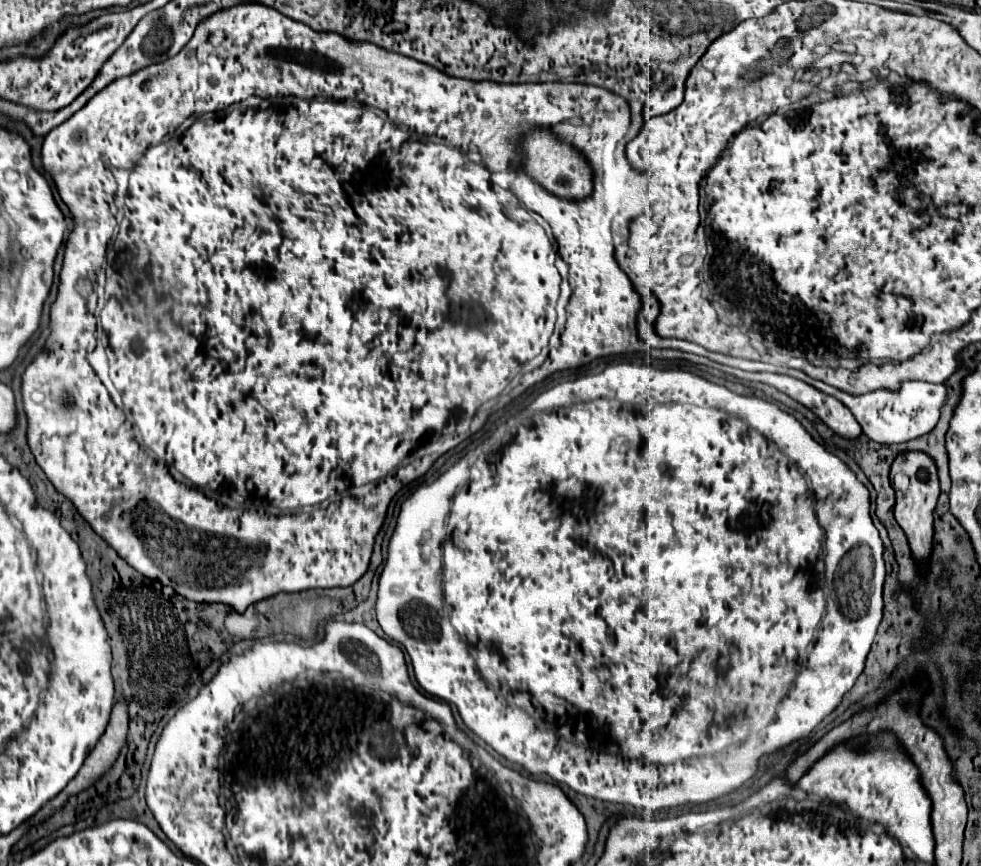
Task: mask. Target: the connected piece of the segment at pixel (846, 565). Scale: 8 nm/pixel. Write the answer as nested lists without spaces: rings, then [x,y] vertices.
[[[613,363],[598,374],[587,374],[556,384],[541,393],[528,405],[527,409],[531,410],[530,414],[521,424],[516,425],[515,423],[514,425],[515,416],[512,416],[504,424],[499,425],[489,436],[491,441],[485,441],[483,445],[478,445],[468,451],[452,466],[451,470],[448,469],[435,482],[424,483],[423,486],[419,486],[403,502],[399,518],[397,518],[397,524],[395,524],[395,532],[393,532],[391,542],[389,542],[385,568],[383,568],[381,578],[379,578],[379,592],[377,592],[377,604],[375,604],[379,626],[383,628],[383,632],[389,638],[399,642],[407,650],[407,654],[411,658],[411,664],[413,664],[415,678],[417,678],[419,686],[425,692],[429,692],[431,696],[443,698],[449,704],[455,704],[459,714],[461,714],[461,718],[463,718],[463,722],[465,722],[465,726],[469,730],[473,730],[481,740],[485,740],[497,754],[505,756],[513,764],[519,764],[521,768],[525,768],[533,776],[547,774],[557,784],[567,784],[571,790],[575,790],[575,792],[579,792],[583,796],[591,796],[591,798],[603,800],[603,802],[631,804],[635,808],[641,808],[646,815],[650,816],[651,811],[685,806],[685,804],[707,804],[711,800],[717,800],[721,796],[731,794],[733,790],[743,786],[751,776],[755,776],[757,766],[759,766],[759,758],[763,754],[771,754],[771,752],[777,752],[777,750],[781,750],[785,746],[791,746],[793,742],[803,740],[809,732],[813,732],[813,728],[839,706],[839,702],[845,696],[845,692],[849,692],[853,688],[855,680],[859,678],[859,674],[865,668],[865,658],[869,654],[871,642],[873,642],[877,626],[881,622],[881,610],[883,610],[881,594],[883,594],[883,582],[885,582],[883,542],[881,542],[879,532],[877,532],[877,528],[875,528],[875,524],[871,520],[869,490],[857,480],[855,472],[843,460],[839,460],[835,454],[831,454],[827,448],[823,448],[819,442],[815,442],[813,436],[803,428],[803,424],[793,414],[781,410],[777,404],[767,402],[763,398],[735,394],[735,392],[727,390],[725,386],[713,384],[713,382],[709,382],[709,380],[705,380],[705,378],[701,378],[701,376],[697,376],[697,374],[693,374],[689,370],[655,368],[655,366],[649,364]]]

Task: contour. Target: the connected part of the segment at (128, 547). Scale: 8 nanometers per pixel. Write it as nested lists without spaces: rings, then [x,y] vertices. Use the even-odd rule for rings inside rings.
[[[239,4],[239,6],[227,8],[227,10],[215,12],[213,16],[209,16],[207,20],[203,20],[197,26],[193,37],[189,40],[189,44],[177,56],[167,58],[167,60],[163,60],[159,64],[151,64],[151,66],[139,70],[137,74],[117,78],[113,84],[109,84],[101,92],[97,92],[69,120],[65,120],[63,124],[53,128],[43,140],[41,166],[51,176],[51,180],[55,182],[61,200],[67,204],[67,208],[69,208],[69,212],[73,216],[73,230],[71,230],[71,234],[67,238],[67,246],[65,246],[65,254],[63,254],[63,268],[61,268],[61,274],[59,274],[57,300],[51,304],[51,316],[49,316],[51,318],[51,334],[49,334],[49,338],[45,342],[45,350],[41,350],[33,358],[33,362],[25,368],[25,372],[21,376],[21,398],[23,398],[23,410],[27,414],[27,442],[29,442],[29,448],[31,448],[33,456],[35,456],[37,464],[43,468],[43,472],[47,474],[51,484],[75,504],[75,508],[81,512],[81,516],[91,524],[91,528],[109,546],[113,546],[113,550],[129,566],[133,566],[137,572],[141,572],[147,578],[153,578],[153,580],[159,580],[161,584],[173,586],[177,590],[177,594],[181,594],[181,596],[185,596],[189,600],[195,600],[195,602],[221,602],[221,604],[233,606],[237,612],[245,612],[245,608],[249,604],[261,602],[261,600],[271,598],[271,596],[275,596],[279,592],[301,592],[301,590],[309,590],[309,588],[335,588],[335,586],[351,586],[351,584],[355,584],[365,574],[365,570],[369,566],[369,558],[371,558],[371,552],[373,552],[373,542],[375,542],[375,536],[377,536],[377,532],[379,532],[379,528],[381,528],[381,524],[385,520],[385,512],[387,512],[387,506],[389,506],[391,498],[405,485],[426,474],[437,458],[479,431],[492,413],[506,407],[523,394],[529,386],[533,386],[535,382],[541,382],[543,378],[547,378],[549,374],[553,374],[557,370],[577,368],[577,366],[593,362],[595,358],[611,356],[611,354],[629,354],[629,352],[657,354],[655,350],[651,350],[639,338],[637,318],[639,318],[641,308],[643,308],[643,298],[637,292],[637,288],[629,282],[627,274],[617,266],[615,248],[613,248],[613,240],[611,240],[611,218],[605,214],[605,204],[603,204],[603,200],[599,196],[601,178],[603,178],[603,170],[601,170],[603,140],[605,140],[607,134],[625,134],[627,128],[629,128],[629,106],[627,106],[627,102],[623,98],[619,98],[617,94],[605,90],[605,88],[597,88],[597,86],[589,86],[589,84],[557,84],[557,82],[553,82],[553,84],[499,84],[499,82],[491,82],[491,80],[481,80],[481,82],[463,80],[463,78],[447,76],[447,74],[439,72],[437,68],[433,68],[429,64],[421,64],[421,62],[417,62],[417,60],[413,60],[409,56],[401,56],[401,54],[385,50],[381,46],[377,48],[373,42],[349,40],[349,38],[345,38],[345,36],[341,36],[337,32],[317,32],[311,26],[305,26],[303,22],[295,22],[295,20],[283,16],[281,12],[277,12],[277,10],[269,8],[269,6]],[[251,98],[255,98],[253,106],[245,104]],[[343,100],[361,102],[361,104],[365,104],[365,108],[355,108],[355,106],[351,106],[351,104],[347,104]],[[371,108],[381,110],[387,118],[377,118],[375,110],[371,110]],[[189,118],[192,118],[192,124],[189,128],[183,130],[183,122],[189,120]],[[409,130],[415,132],[419,138],[411,138]],[[533,130],[547,130],[553,136],[557,136],[561,142],[565,142],[567,146],[573,146],[577,152],[581,152],[585,156],[585,160],[589,162],[589,166],[593,170],[593,196],[587,196],[587,198],[581,198],[581,200],[569,200],[569,198],[553,196],[549,190],[545,190],[543,186],[539,186],[533,178],[529,178],[525,174],[521,152],[519,152],[519,142]],[[429,136],[439,136],[445,142],[449,142],[451,146],[431,142]],[[465,152],[481,152],[481,156],[483,156],[485,164],[489,166],[489,170],[483,164],[479,166],[479,164],[471,162],[465,156]],[[131,166],[135,166],[135,168],[131,170],[131,176],[129,176],[129,192],[125,196],[125,206],[123,206],[125,218],[119,224],[119,234],[117,234],[117,238],[113,242],[115,258],[107,266],[105,306],[101,310],[101,326],[103,326],[103,332],[107,336],[96,335],[97,320],[95,314],[93,314],[93,310],[97,308],[97,294],[95,294],[95,288],[93,288],[95,270],[106,262],[109,238],[111,238],[113,230],[118,225],[116,220],[117,207],[113,202],[113,196],[115,196],[115,190],[117,190],[113,168],[131,168]],[[147,286],[149,286],[149,294],[153,294],[153,298],[157,298],[157,306],[149,306],[151,300],[149,300],[149,294],[147,294]],[[181,362],[187,364],[185,370],[189,374],[181,374]],[[369,482],[377,482],[373,490],[355,490],[355,488],[359,488],[363,484],[369,484]],[[325,500],[331,500],[331,508],[319,508],[313,514],[287,514],[287,512],[281,510],[281,508],[299,508],[299,506],[305,506],[305,504],[321,504]]]

